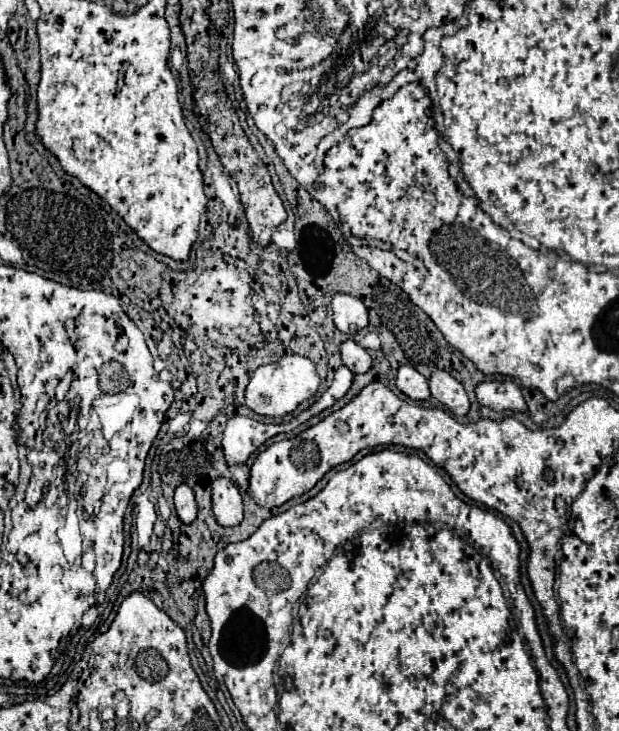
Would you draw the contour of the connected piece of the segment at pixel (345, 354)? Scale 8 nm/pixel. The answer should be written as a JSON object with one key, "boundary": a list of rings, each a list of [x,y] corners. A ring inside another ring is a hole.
{"boundary":[[[346,340],[340,346],[340,354],[342,354],[344,366],[348,366],[354,374],[368,372],[372,366],[372,356],[362,346],[358,346],[354,340]]]}

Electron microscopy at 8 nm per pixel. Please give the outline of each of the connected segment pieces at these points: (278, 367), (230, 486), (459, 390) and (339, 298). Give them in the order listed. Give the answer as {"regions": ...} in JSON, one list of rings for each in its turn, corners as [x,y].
{"regions":[[[[286,354],[278,362],[254,370],[250,384],[246,388],[246,406],[262,416],[286,416],[302,400],[310,398],[318,390],[318,386],[320,386],[320,378],[314,364],[304,356]]],[[[216,478],[212,482],[212,512],[222,526],[242,522],[242,494],[230,478]]],[[[436,370],[428,378],[428,384],[430,384],[432,396],[438,402],[442,402],[454,416],[464,416],[468,412],[470,402],[468,402],[466,390],[454,376],[446,374],[444,370]]],[[[334,294],[332,298],[332,312],[334,312],[334,324],[340,332],[358,332],[368,324],[368,310],[364,302],[350,294]]]]}

